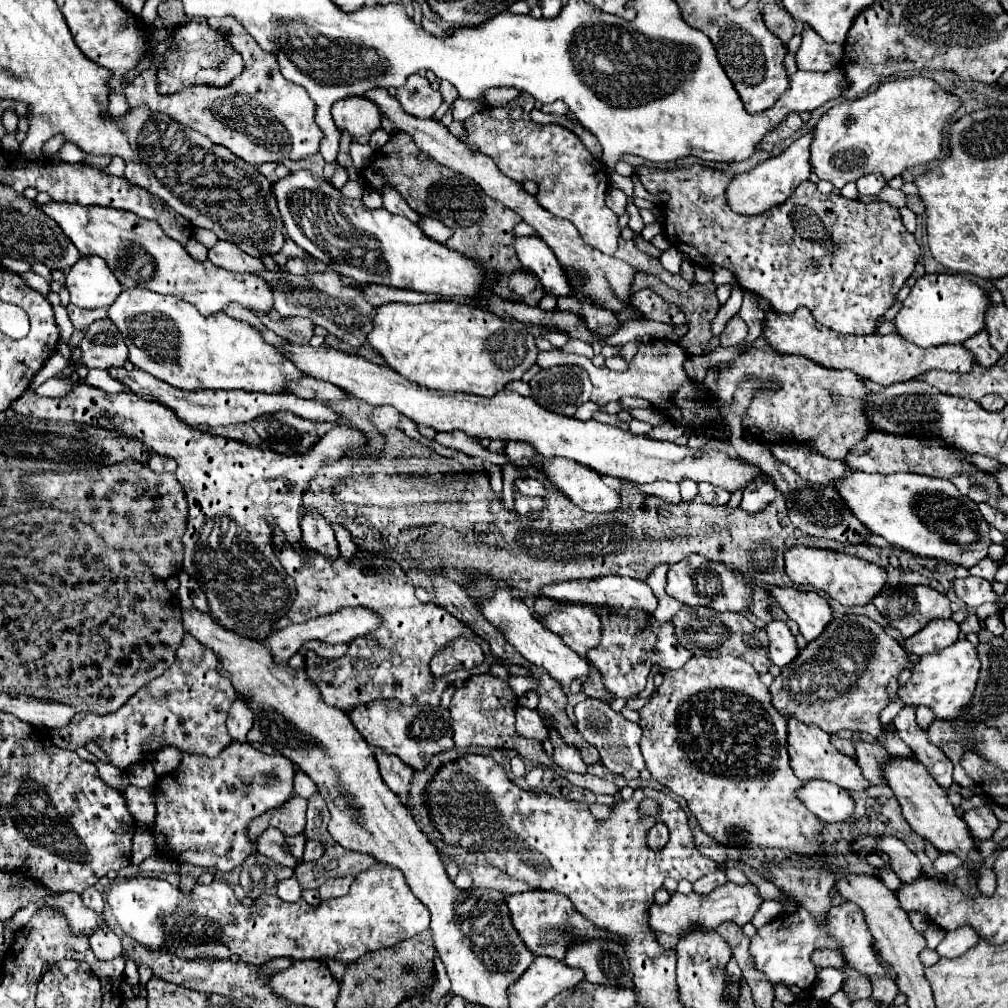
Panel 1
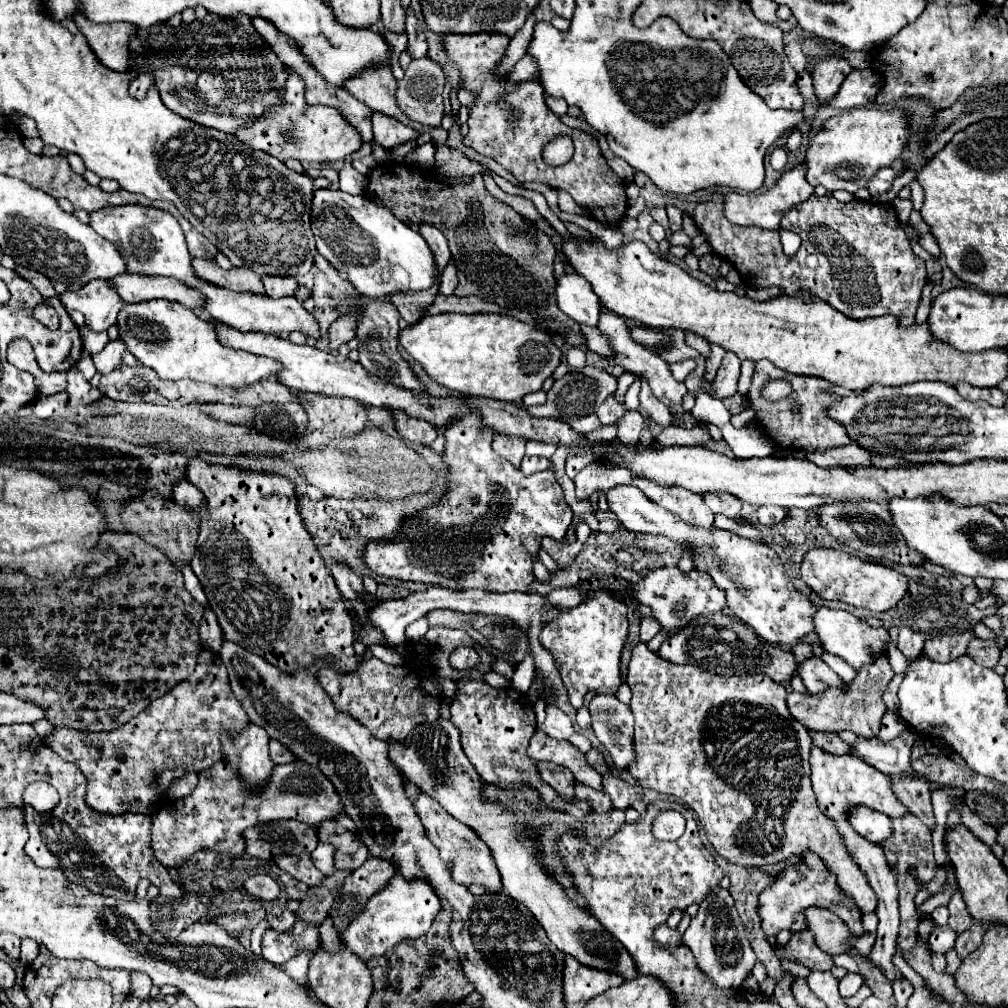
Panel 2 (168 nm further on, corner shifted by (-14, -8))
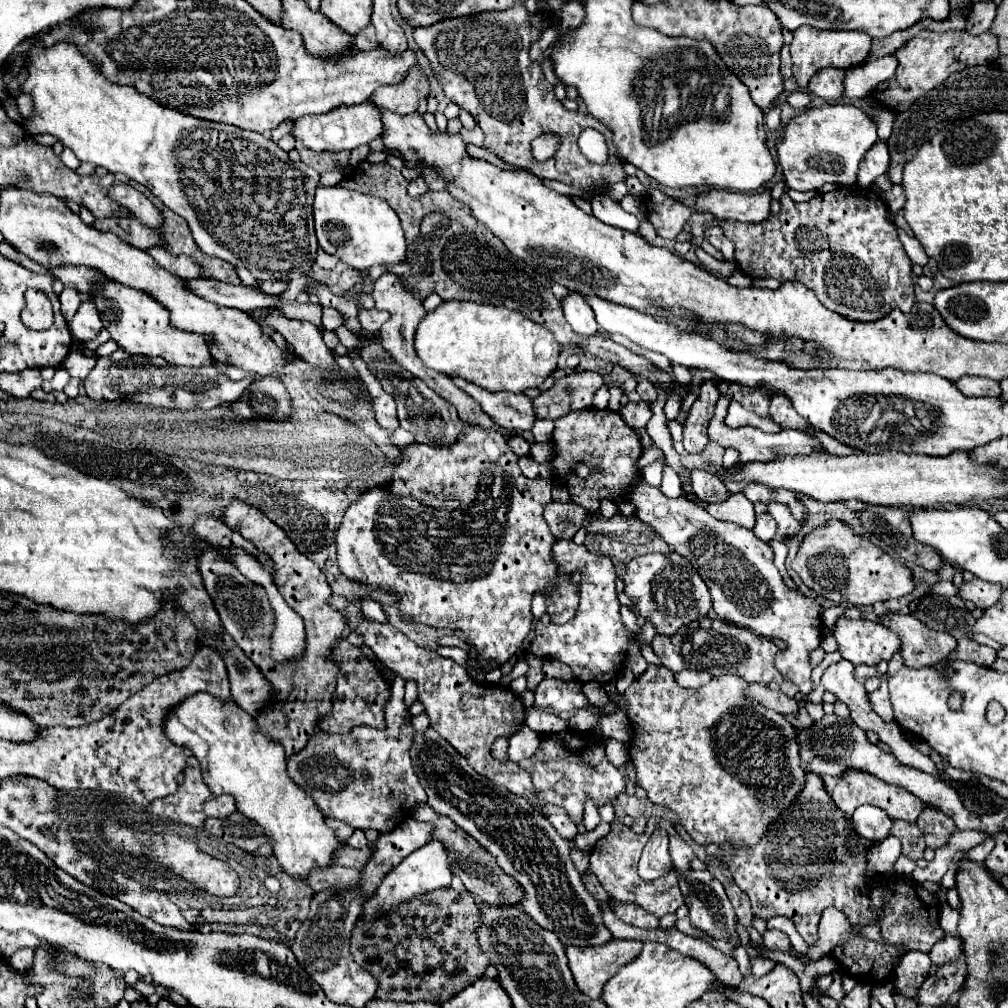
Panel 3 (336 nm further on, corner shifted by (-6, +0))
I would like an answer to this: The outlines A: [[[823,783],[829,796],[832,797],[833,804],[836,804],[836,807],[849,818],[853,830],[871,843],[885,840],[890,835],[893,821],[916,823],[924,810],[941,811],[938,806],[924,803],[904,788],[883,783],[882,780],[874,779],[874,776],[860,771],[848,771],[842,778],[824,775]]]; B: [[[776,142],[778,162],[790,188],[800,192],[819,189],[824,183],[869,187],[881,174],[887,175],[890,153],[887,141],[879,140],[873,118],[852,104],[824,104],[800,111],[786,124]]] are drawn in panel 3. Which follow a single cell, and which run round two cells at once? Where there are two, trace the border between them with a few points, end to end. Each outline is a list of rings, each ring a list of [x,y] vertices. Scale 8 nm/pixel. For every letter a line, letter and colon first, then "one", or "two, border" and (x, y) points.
A: two, border (850, 819), (851, 814), (860, 805), (870, 804), (883, 809), (892, 821)
B: two, border (878, 140), (865, 152), (859, 162), (856, 171), (856, 183)

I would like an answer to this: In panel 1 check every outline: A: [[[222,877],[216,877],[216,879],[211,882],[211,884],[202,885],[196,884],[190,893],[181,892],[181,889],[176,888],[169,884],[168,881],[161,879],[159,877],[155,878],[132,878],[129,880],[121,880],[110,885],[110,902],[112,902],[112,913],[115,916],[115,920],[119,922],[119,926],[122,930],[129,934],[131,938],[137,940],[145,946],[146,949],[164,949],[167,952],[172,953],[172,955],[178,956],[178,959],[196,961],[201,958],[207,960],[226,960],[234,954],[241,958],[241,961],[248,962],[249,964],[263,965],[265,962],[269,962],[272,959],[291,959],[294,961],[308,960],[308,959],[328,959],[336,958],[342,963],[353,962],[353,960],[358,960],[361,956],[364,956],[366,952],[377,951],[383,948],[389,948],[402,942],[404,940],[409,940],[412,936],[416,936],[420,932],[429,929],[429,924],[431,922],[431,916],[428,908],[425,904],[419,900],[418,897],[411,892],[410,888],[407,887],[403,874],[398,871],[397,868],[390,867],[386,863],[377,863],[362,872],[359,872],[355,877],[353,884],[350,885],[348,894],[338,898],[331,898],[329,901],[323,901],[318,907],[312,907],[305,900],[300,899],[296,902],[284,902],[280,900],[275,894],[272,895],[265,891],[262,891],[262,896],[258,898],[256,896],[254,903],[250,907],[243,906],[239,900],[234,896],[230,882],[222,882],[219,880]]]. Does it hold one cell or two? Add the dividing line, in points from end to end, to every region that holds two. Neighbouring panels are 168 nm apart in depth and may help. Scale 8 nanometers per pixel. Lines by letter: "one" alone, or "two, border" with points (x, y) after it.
A: one

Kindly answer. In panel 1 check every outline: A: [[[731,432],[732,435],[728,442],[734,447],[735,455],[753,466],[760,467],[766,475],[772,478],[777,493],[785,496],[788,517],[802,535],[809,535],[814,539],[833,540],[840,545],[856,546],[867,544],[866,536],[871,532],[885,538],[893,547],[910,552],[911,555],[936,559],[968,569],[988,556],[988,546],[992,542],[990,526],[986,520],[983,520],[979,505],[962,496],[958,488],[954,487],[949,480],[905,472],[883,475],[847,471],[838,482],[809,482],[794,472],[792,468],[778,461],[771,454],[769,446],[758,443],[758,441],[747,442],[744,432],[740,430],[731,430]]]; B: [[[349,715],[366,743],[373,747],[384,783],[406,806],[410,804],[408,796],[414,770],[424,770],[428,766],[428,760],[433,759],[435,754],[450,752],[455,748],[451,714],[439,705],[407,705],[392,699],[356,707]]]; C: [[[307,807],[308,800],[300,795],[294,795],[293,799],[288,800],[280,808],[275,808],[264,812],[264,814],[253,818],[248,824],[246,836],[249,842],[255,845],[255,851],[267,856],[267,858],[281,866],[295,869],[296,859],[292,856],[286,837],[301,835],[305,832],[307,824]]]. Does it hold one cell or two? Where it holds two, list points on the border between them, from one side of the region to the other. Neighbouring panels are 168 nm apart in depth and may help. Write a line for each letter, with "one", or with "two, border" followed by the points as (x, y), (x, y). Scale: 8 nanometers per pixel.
A: two, border (838, 482), (836, 490), (839, 495), (849, 509), (870, 531)
B: two, border (374, 749), (377, 747), (386, 754), (395, 755), (413, 770)
C: two, border (285, 837), (275, 827), (268, 827), (257, 838), (255, 844)

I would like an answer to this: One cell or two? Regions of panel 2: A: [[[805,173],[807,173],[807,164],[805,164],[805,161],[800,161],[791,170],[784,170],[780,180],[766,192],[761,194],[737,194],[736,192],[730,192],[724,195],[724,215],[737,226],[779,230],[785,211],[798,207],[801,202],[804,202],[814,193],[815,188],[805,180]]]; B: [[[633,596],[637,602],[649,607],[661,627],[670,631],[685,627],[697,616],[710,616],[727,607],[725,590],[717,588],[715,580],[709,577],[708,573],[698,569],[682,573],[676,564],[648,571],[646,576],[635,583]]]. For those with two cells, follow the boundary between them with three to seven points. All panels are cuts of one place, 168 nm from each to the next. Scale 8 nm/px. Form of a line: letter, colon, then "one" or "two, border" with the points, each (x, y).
A: one
B: one

